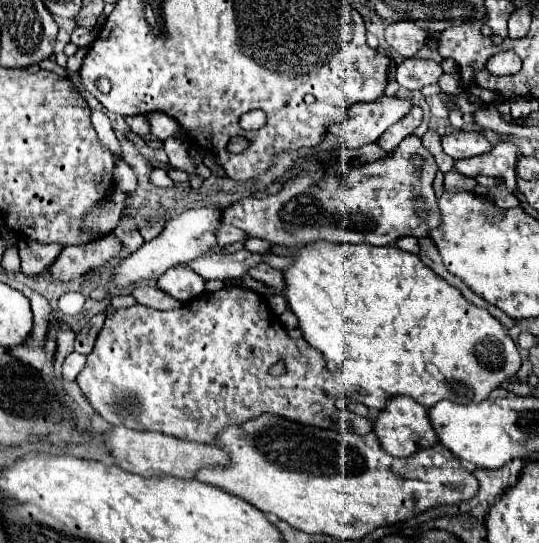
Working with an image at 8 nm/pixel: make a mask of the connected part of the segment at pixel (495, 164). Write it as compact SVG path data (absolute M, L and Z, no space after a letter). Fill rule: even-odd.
M499 142L489 154L457 160L453 164L453 170L469 178L477 178L477 176L503 178L507 184L507 190L515 192L517 190L517 174L515 174L517 158L519 158L519 150L515 144Z

